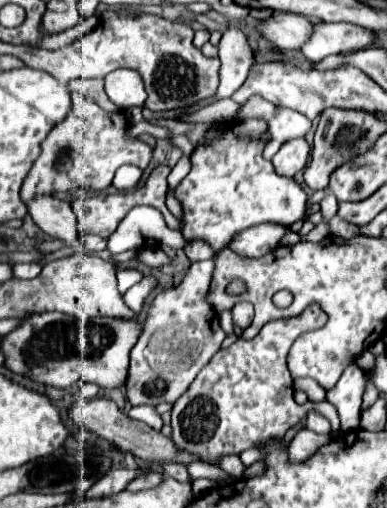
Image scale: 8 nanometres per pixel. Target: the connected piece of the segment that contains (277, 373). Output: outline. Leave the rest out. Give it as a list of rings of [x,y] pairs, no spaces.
[[[312,305],[308,307],[302,315],[290,317],[290,319],[276,319],[266,323],[260,333],[250,339],[238,339],[232,343],[228,349],[220,349],[210,363],[196,375],[192,385],[186,389],[186,393],[174,403],[172,407],[172,439],[178,447],[184,451],[190,451],[194,455],[200,455],[202,461],[216,463],[220,455],[240,455],[246,449],[260,447],[268,439],[282,439],[284,433],[300,423],[310,411],[317,411],[325,416],[331,424],[331,434],[341,430],[339,415],[335,407],[328,401],[313,403],[308,401],[304,405],[298,405],[292,397],[292,377],[286,365],[286,357],[290,351],[290,345],[296,341],[298,335],[302,335],[308,329],[318,329],[326,323],[326,313],[318,307]]]

